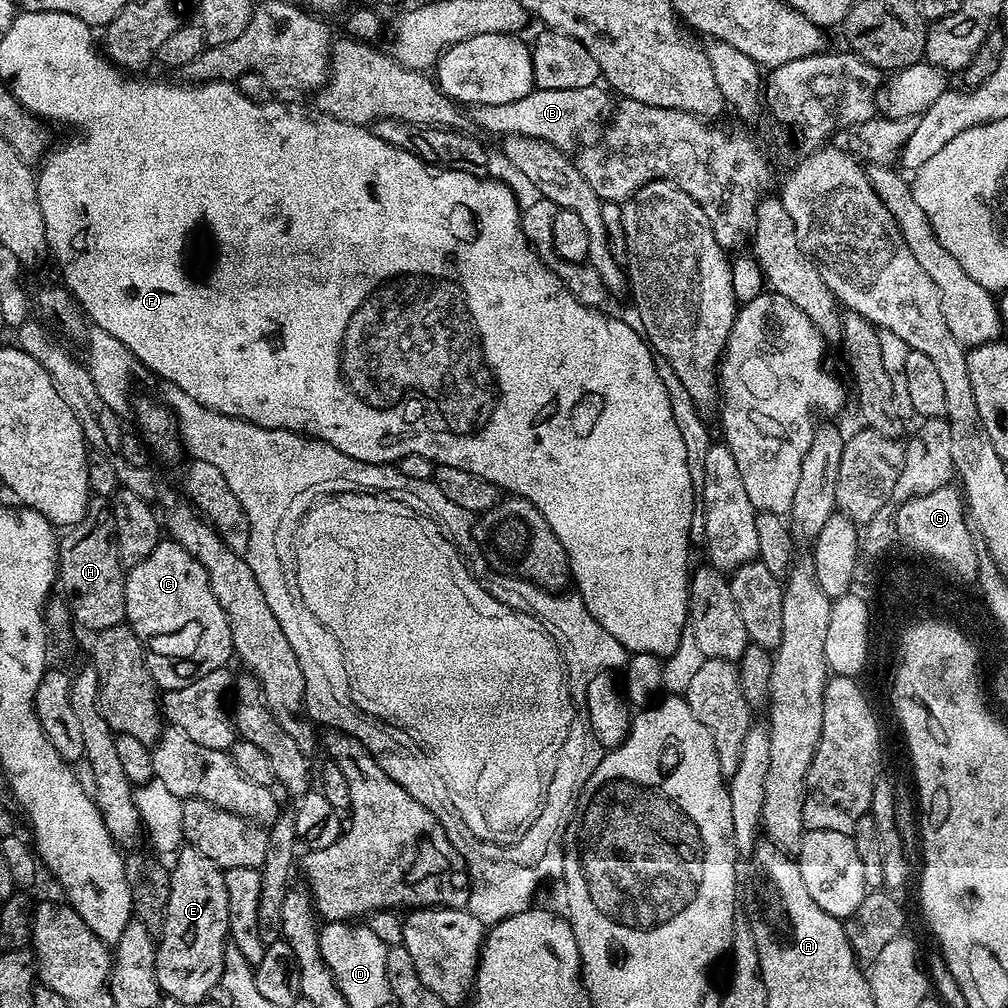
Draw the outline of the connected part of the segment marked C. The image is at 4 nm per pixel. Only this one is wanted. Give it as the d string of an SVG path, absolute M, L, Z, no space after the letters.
M171 538L161 539L154 550L142 562L127 569L124 578L126 594L126 623L134 630L134 634L144 645L146 663L157 689L167 690L186 686L191 679L202 678L202 674L210 674L210 670L225 667L233 659L232 639L230 638L230 622L226 618L226 610L218 606L218 598L210 590L210 578L196 558Z

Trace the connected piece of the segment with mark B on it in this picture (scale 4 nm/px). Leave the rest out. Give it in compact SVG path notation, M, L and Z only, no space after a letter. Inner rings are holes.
M598 84L569 90L534 88L530 94L515 102L475 104L469 107L467 113L469 123L474 128L476 126L498 136L534 137L560 151L571 152L580 145L587 146L599 139L614 108L610 98L611 93Z

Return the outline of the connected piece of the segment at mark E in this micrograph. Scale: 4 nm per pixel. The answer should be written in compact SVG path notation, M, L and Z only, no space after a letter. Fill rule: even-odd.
M184 846L175 853L176 865L170 868L170 898L166 902L164 925L156 945L156 981L164 996L186 1006L200 1004L212 991L217 991L224 965L224 946L229 943L230 917L224 872L197 848Z

